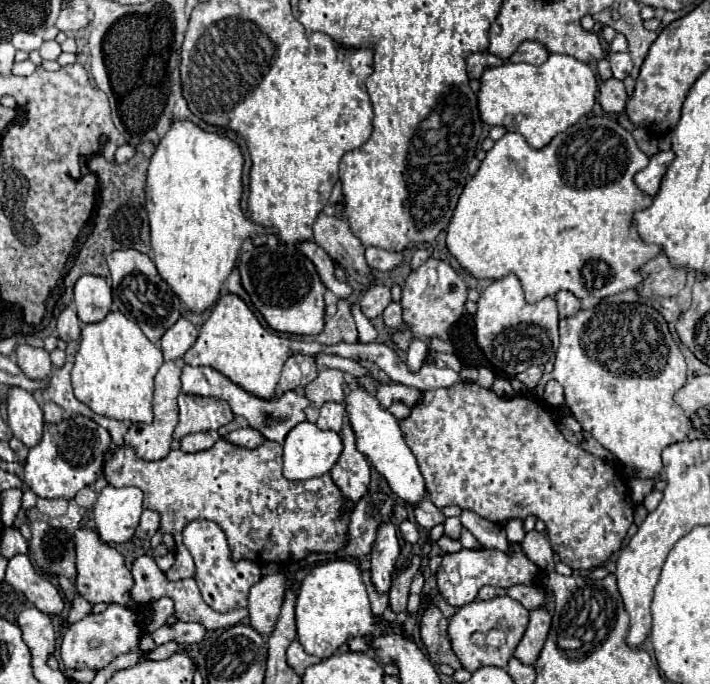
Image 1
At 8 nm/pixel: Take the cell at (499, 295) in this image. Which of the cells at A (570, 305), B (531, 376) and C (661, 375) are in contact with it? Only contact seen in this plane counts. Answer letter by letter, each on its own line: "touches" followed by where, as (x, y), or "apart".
A: touches (556, 306)
B: touches (528, 368)
C: touches (559, 338)

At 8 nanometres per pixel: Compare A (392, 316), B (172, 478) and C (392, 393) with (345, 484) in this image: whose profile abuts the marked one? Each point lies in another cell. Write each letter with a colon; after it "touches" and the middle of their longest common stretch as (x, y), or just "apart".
A: apart
B: touches (338, 487)
C: apart

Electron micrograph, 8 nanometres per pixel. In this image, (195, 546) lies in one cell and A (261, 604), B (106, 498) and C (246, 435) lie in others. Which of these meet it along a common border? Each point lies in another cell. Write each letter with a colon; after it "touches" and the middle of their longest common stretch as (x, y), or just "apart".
A: touches (249, 590)
B: apart
C: apart

